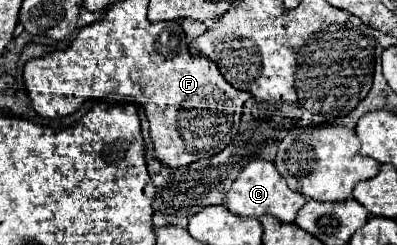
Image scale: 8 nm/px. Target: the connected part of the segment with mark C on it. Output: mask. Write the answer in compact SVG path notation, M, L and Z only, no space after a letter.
M254 159L242 167L236 181L232 183L232 189L226 195L226 207L240 217L262 217L262 215L274 215L282 223L292 223L296 217L296 211L306 203L306 199L300 193L294 193L286 179L276 171L276 167L270 161Z

